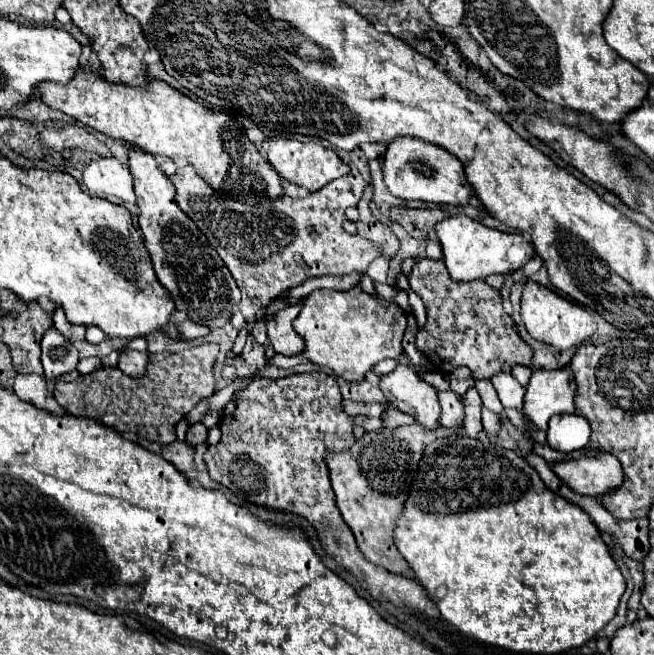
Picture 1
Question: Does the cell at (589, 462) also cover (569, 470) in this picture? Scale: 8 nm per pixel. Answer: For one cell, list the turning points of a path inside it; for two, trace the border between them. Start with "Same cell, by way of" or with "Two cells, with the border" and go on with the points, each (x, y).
Same cell, by way of (579, 469)

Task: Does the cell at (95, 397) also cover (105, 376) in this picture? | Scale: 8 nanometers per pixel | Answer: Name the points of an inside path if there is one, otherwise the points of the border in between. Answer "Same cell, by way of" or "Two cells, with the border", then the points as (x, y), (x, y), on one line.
Same cell, by way of (102, 386)

